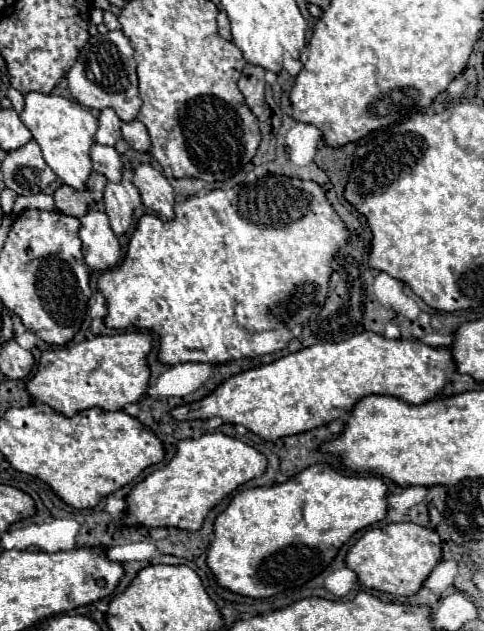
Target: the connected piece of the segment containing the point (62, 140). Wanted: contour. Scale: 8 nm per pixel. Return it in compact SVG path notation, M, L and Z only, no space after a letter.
M27 93L25 109L19 115L25 127L33 133L33 139L39 143L43 151L45 163L53 169L53 173L69 187L81 191L85 187L87 177L91 175L91 157L89 149L93 145L93 137L97 131L97 119L87 107L73 103L59 95L43 95L43 93Z

